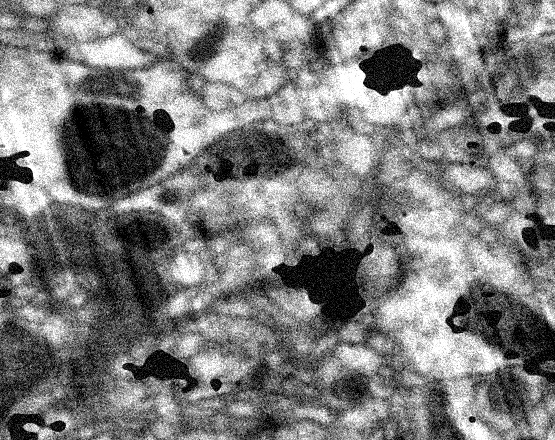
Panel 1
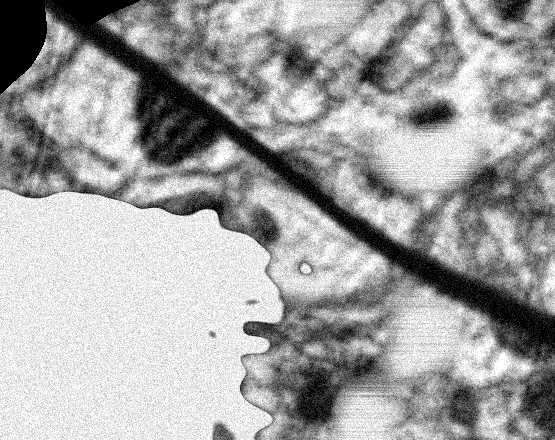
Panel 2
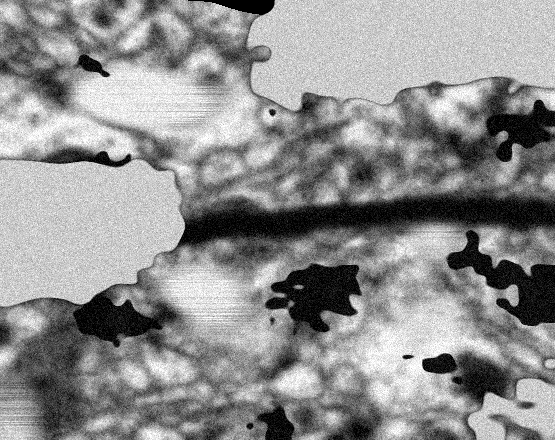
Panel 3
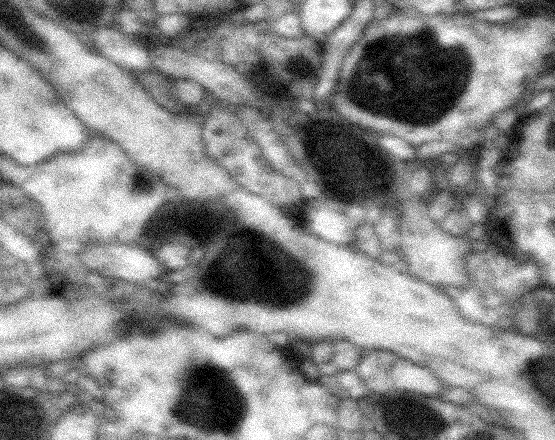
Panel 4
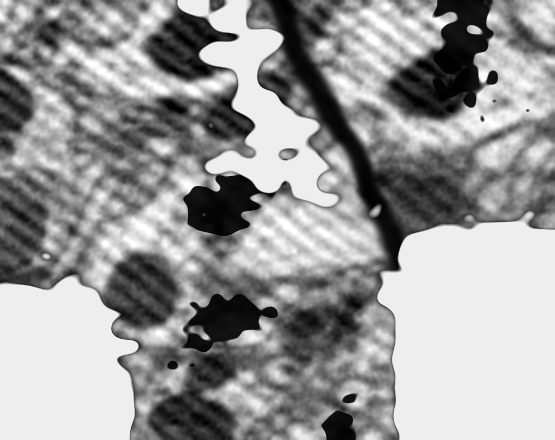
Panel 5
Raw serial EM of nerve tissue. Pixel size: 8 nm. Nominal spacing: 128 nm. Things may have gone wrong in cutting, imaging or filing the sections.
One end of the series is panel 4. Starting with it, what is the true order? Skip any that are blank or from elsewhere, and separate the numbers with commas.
4, 5, 2, 1, 3

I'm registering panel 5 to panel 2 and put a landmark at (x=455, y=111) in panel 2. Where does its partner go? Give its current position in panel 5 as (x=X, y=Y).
(x=173, y=46)

